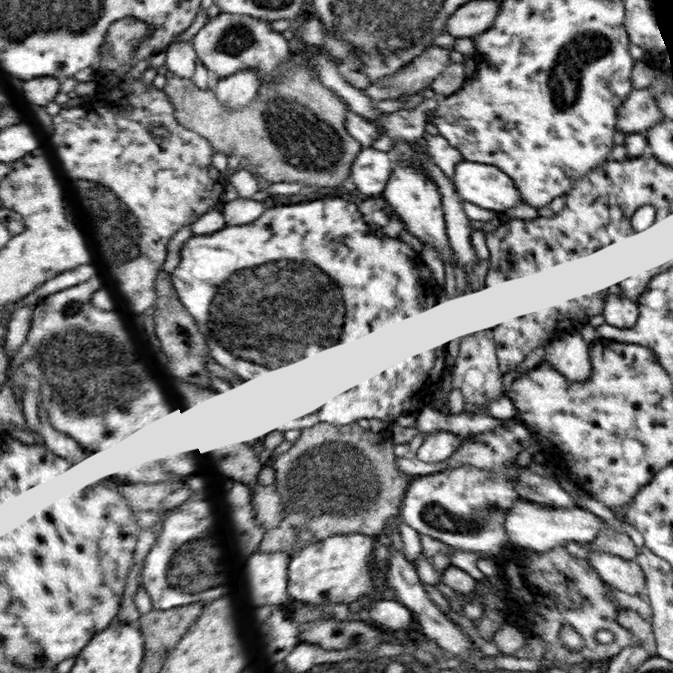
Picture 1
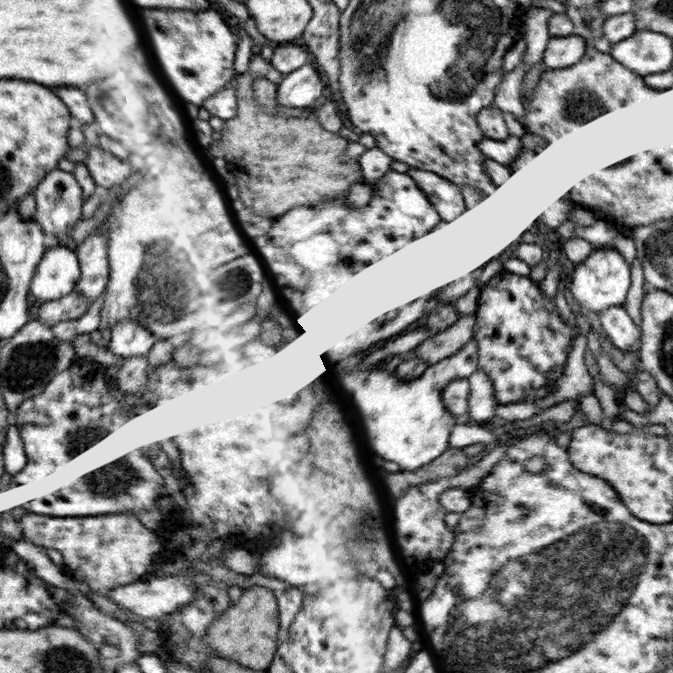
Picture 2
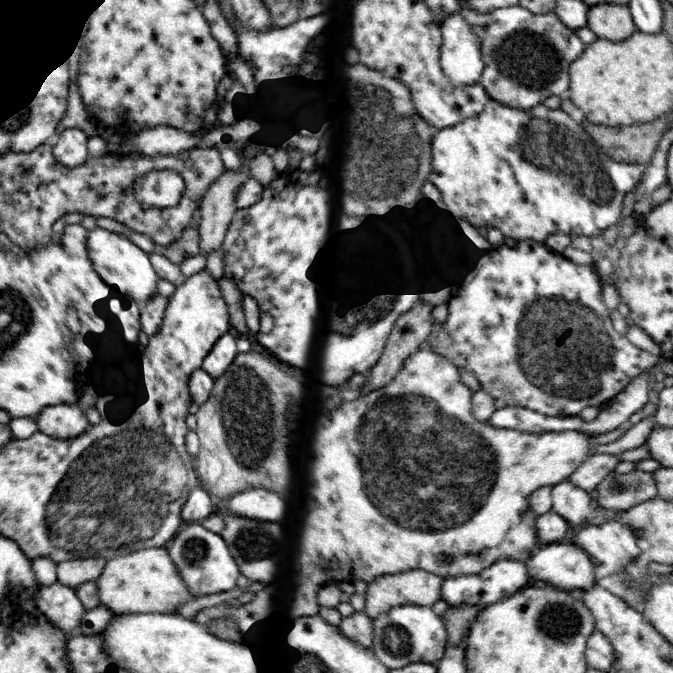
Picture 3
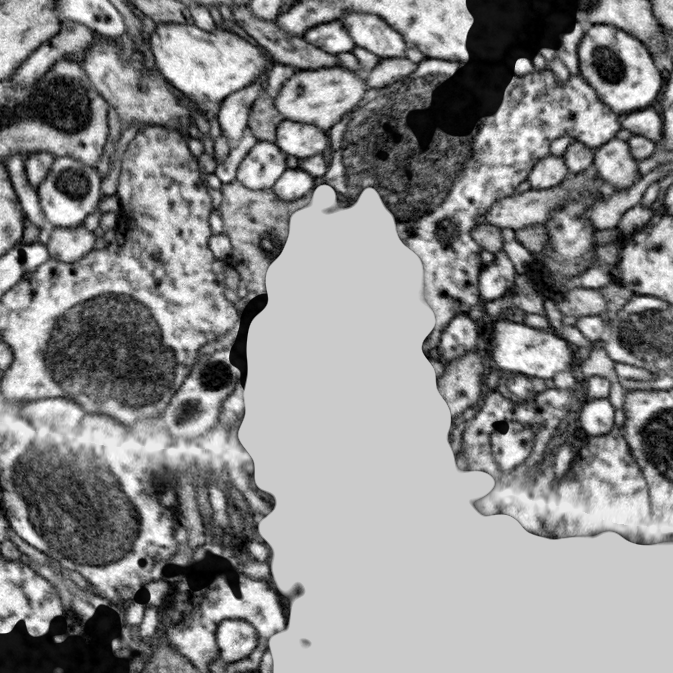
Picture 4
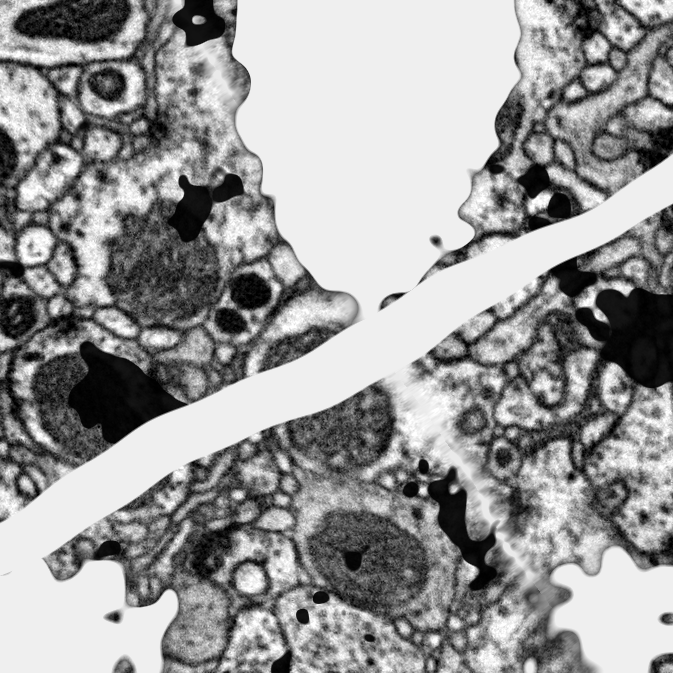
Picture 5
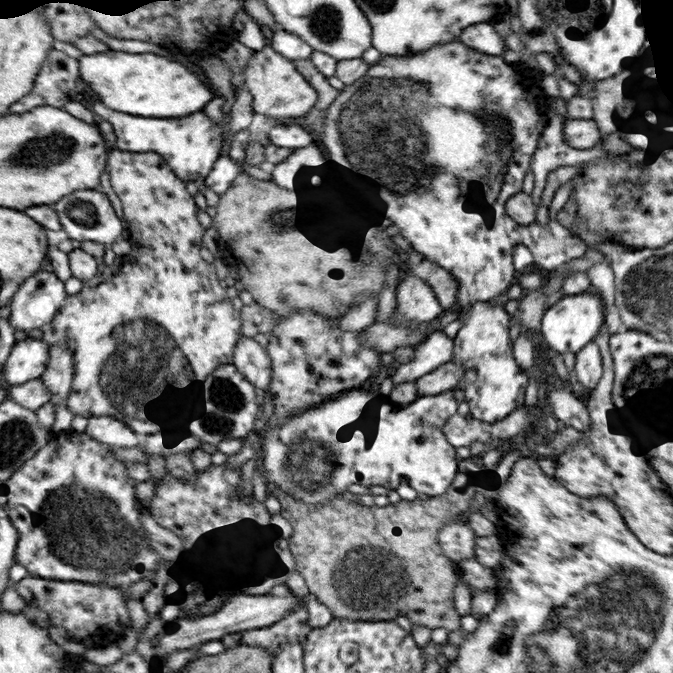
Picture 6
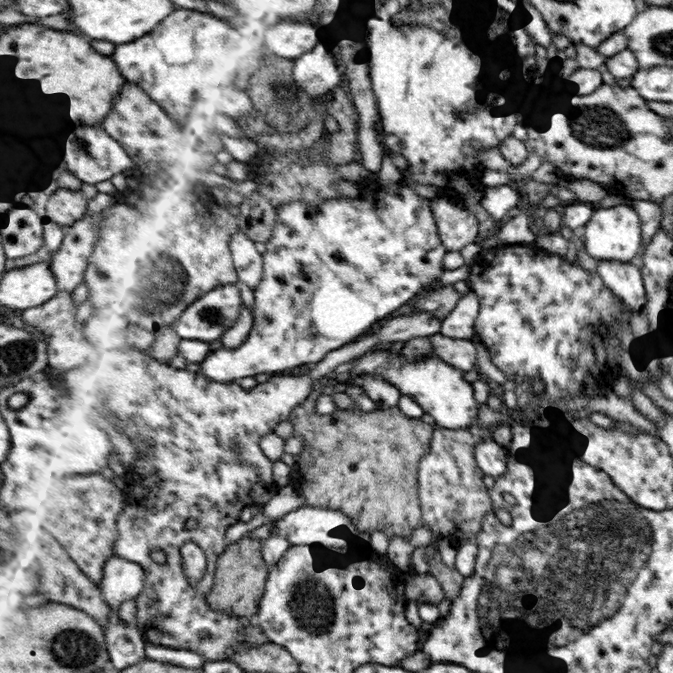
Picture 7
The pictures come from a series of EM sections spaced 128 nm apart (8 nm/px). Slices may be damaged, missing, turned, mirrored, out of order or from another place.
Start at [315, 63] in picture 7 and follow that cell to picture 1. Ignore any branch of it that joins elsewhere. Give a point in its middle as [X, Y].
[238, 90]

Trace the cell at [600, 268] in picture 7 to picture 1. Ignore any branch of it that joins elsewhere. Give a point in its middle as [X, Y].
[620, 313]

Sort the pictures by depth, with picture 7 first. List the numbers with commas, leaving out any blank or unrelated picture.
7, 2, 6, 5, 4, 3, 1

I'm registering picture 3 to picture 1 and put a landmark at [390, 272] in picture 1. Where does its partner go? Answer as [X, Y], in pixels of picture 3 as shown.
[272, 262]

